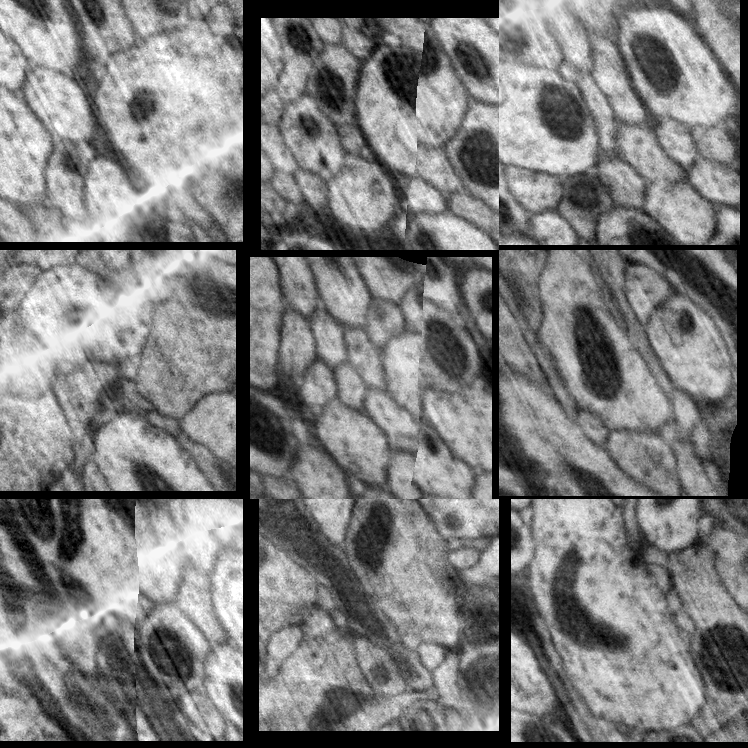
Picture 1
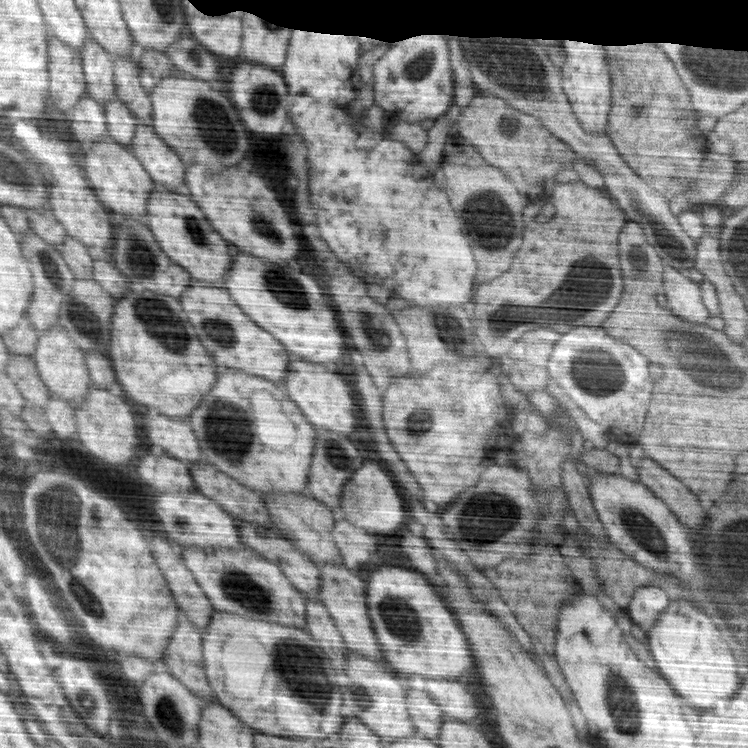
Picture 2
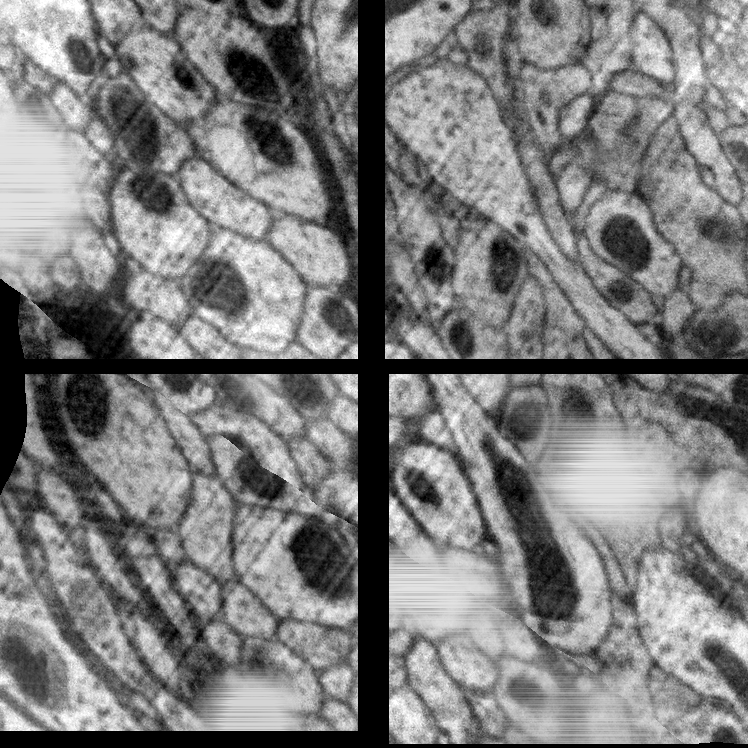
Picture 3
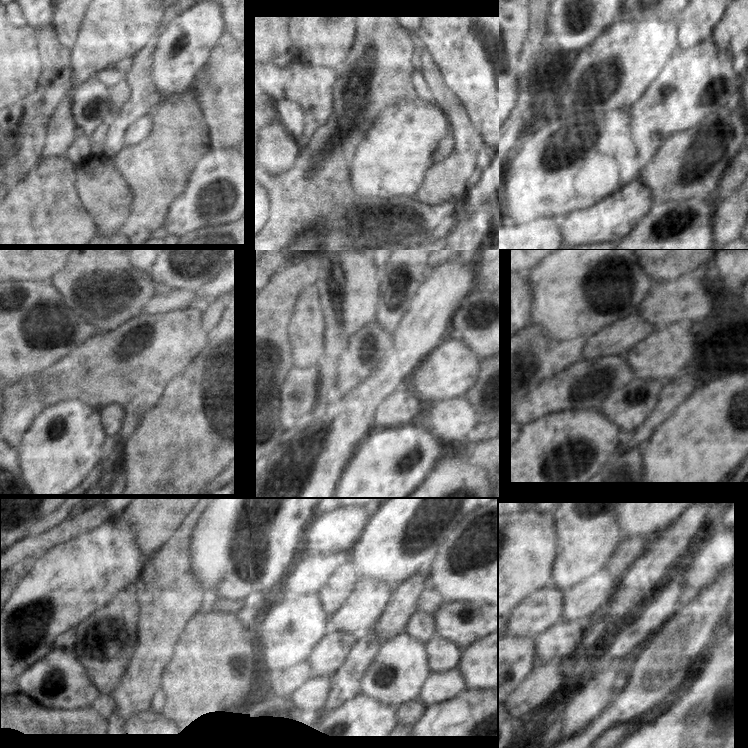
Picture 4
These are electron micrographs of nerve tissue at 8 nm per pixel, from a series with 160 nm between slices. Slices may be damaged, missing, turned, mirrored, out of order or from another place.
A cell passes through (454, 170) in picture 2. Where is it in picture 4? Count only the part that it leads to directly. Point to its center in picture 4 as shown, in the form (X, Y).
(312, 87)

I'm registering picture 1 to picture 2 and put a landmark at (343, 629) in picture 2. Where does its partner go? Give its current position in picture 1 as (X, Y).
(580, 57)

